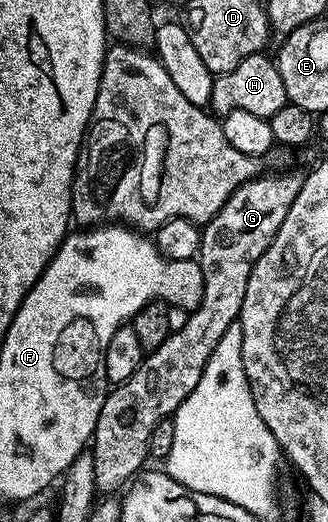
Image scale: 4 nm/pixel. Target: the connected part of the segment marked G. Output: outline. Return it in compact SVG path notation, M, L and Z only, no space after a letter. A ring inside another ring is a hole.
M283 172L280 176L267 176L268 174L260 174L253 180L246 180L245 183L238 188L231 197L225 202L225 206L221 206L221 210L217 210L217 214L208 224L202 225L201 231L203 241L199 247L198 261L199 269L203 272L203 298L199 303L199 307L188 315L185 326L181 326L181 330L172 332L169 338L165 338L165 342L161 342L161 346L157 346L157 350L146 353L144 355L141 366L133 373L128 380L114 385L108 391L105 402L101 406L101 414L97 418L97 426L95 427L95 435L89 444L89 451L95 459L94 469L94 489L99 494L115 494L115 491L126 489L144 471L145 463L149 460L149 442L150 435L157 428L157 424L162 420L174 417L175 412L181 406L181 402L185 402L185 398L189 398L189 394L193 394L193 390L197 386L197 382L201 382L201 374L205 370L205 366L209 362L209 358L213 354L213 350L217 350L217 342L221 342L221 334L225 334L225 330L229 330L229 326L236 323L239 319L239 311L241 310L241 302L245 302L245 290L249 290L249 274L253 274L253 266L257 262L257 258L261 258L261 254L265 254L265 250L273 242L273 238L277 234L277 230L281 226L281 222L285 222L285 214L289 214L289 206L293 206L293 202L297 198L297 194L301 190L304 182L302 175L298 176L295 172Z

